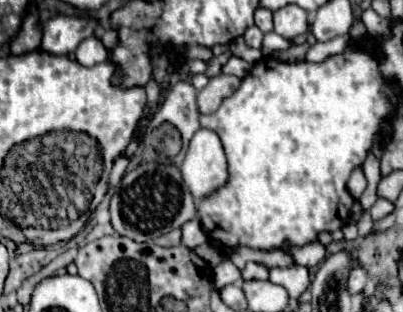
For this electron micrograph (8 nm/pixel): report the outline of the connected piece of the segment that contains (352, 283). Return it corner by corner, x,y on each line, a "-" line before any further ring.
363,267
353,269
353,273
349,275
349,291
351,291
351,295
361,293
365,289
365,285
367,285
367,271

